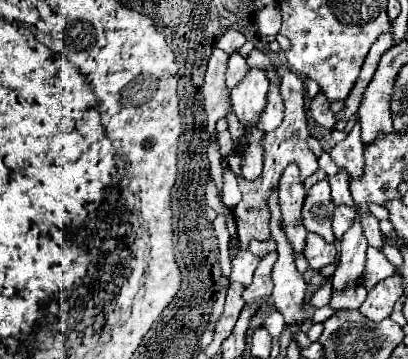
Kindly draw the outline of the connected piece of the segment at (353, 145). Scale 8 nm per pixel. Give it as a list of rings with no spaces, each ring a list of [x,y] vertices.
[[[358,124],[352,128],[352,132],[346,136],[346,140],[342,140],[340,144],[336,144],[332,148],[330,158],[334,160],[334,164],[338,168],[344,168],[346,172],[350,172],[350,178],[362,176],[364,146],[362,146],[362,140],[360,140],[360,126]]]

